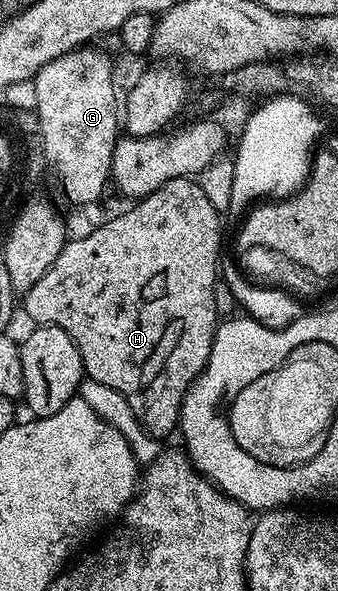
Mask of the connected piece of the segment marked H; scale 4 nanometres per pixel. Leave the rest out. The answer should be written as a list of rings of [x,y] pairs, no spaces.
[[[193,177],[168,180],[168,184],[164,184],[146,198],[137,199],[131,206],[134,206],[131,210],[108,219],[103,226],[88,231],[83,238],[71,237],[60,252],[60,256],[56,256],[52,268],[48,268],[48,272],[44,272],[44,276],[40,276],[40,280],[36,280],[34,287],[24,295],[24,302],[26,302],[26,314],[34,324],[58,326],[64,332],[68,332],[82,357],[85,377],[100,380],[100,384],[108,384],[108,388],[116,388],[116,392],[120,392],[120,396],[128,400],[128,408],[136,412],[144,429],[152,435],[163,436],[162,434],[168,433],[173,426],[175,429],[179,425],[184,396],[208,364],[208,356],[212,352],[214,343],[214,332],[220,325],[216,312],[214,286],[220,281],[220,255],[223,253],[221,252],[222,222],[218,219],[221,218],[219,210],[212,208],[208,196],[204,196],[201,181]]]

